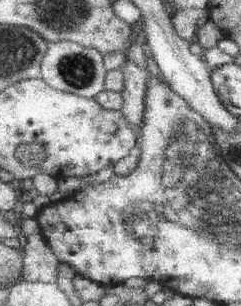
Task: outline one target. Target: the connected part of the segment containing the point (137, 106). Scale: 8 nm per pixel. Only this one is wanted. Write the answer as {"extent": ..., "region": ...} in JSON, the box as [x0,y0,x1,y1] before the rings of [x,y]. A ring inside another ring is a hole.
{"extent":[121,61,150,132],"region":[[[134,61],[124,63],[125,87],[121,93],[125,104],[122,112],[128,121],[132,123],[135,130],[140,132],[144,125],[144,115],[146,115],[146,98],[150,72],[146,67],[140,67]]]}

